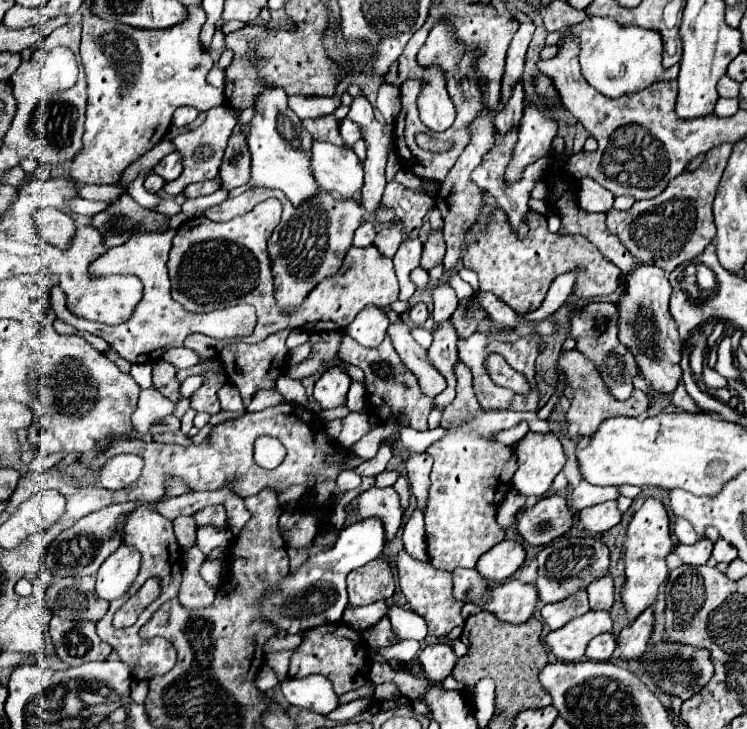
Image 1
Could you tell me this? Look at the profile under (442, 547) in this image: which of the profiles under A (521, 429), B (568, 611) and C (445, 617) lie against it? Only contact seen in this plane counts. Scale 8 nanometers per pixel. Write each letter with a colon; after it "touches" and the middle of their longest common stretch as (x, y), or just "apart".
A: touches (501, 431)
B: apart
C: touches (438, 568)

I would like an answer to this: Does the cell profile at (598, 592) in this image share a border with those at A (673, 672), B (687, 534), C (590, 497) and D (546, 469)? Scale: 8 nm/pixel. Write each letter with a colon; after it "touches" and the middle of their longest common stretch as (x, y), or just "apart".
A: apart
B: apart
C: apart
D: apart

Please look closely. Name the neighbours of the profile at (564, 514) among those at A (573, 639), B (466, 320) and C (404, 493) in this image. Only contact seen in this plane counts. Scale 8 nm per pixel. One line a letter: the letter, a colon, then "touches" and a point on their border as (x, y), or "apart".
A: apart
B: apart
C: apart

